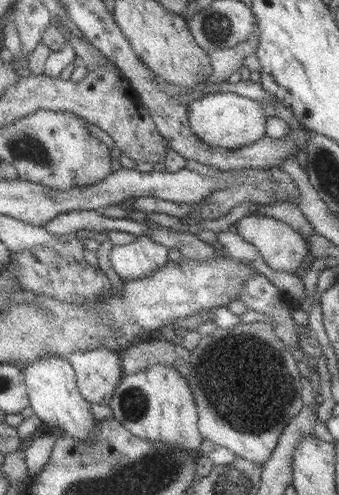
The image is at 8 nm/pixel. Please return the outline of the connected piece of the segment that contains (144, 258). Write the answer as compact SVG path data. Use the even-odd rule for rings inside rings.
M142 235L132 243L115 245L110 252L110 262L121 279L137 280L169 261L168 250L169 247Z

